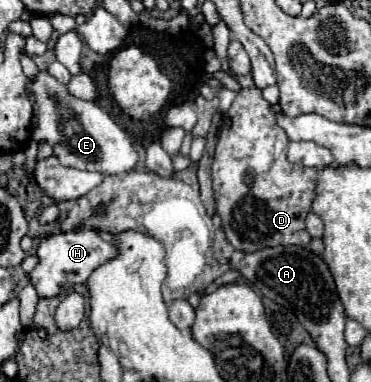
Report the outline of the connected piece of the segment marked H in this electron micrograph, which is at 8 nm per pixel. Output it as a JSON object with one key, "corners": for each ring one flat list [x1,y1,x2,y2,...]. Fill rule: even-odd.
{"corners":[[85,227,69,233,55,233,55,235,43,237,35,255,39,263,29,273,29,283,37,289,39,297,57,297,69,291,75,283,85,283,95,267,103,265,105,261,117,255,117,249,111,243,103,241,95,229]]}

